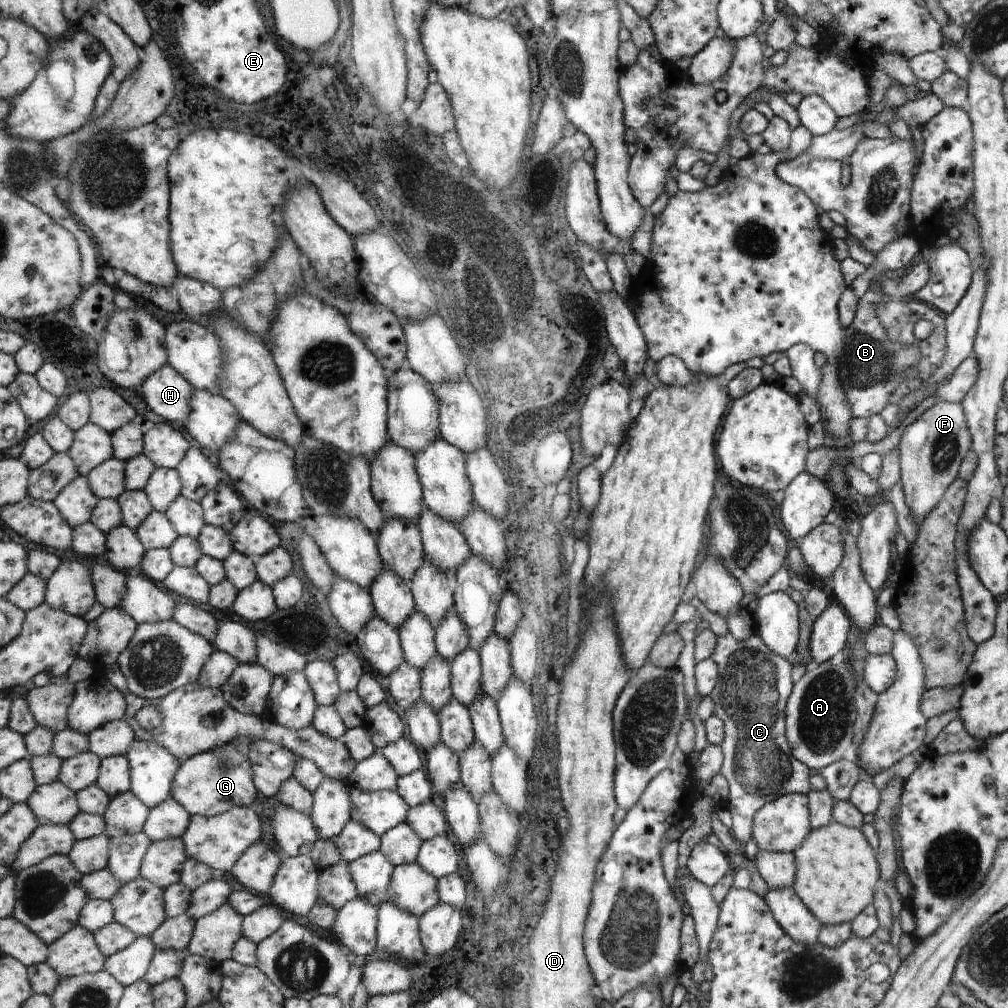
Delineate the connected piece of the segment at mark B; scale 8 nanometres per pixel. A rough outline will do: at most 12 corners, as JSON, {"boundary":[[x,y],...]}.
{"boundary":[[877,276],[836,360],[854,417],[881,414],[922,358],[878,320]]}

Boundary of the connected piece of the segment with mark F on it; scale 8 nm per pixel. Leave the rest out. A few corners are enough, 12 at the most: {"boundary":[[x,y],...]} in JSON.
{"boundary":[[937,401],[898,445],[906,506],[922,524],[973,439],[961,404]]}

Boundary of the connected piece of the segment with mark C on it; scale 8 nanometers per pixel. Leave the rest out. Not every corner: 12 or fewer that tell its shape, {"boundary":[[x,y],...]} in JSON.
{"boundary":[[716,635],[709,697],[723,721],[731,834],[814,770],[797,760],[786,709],[792,663]]}

